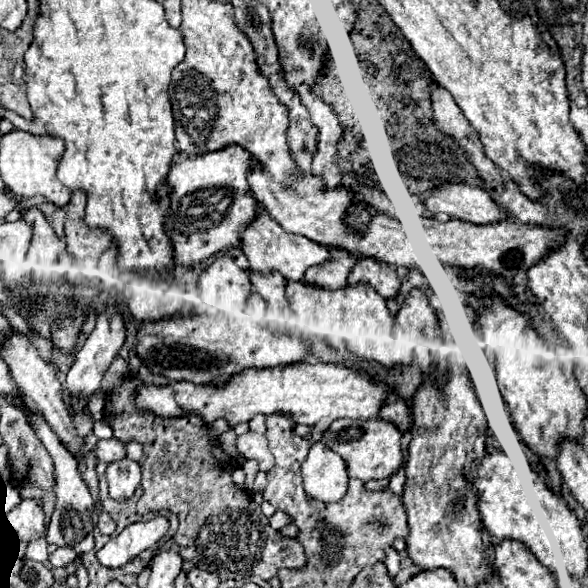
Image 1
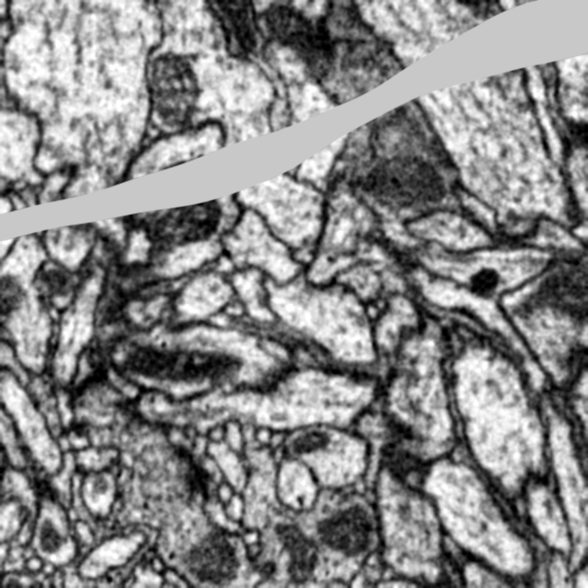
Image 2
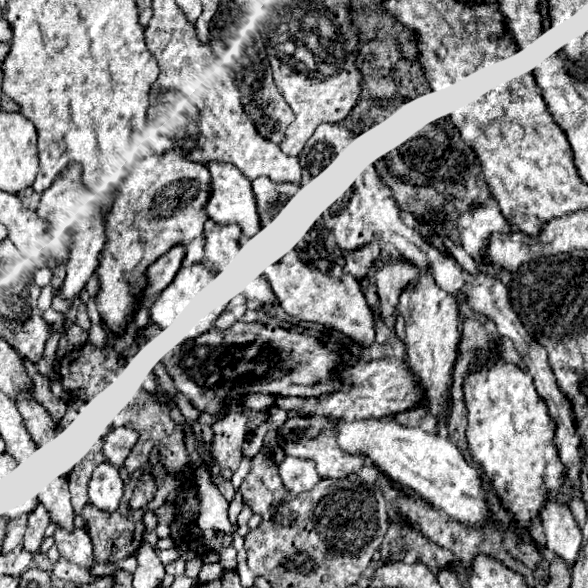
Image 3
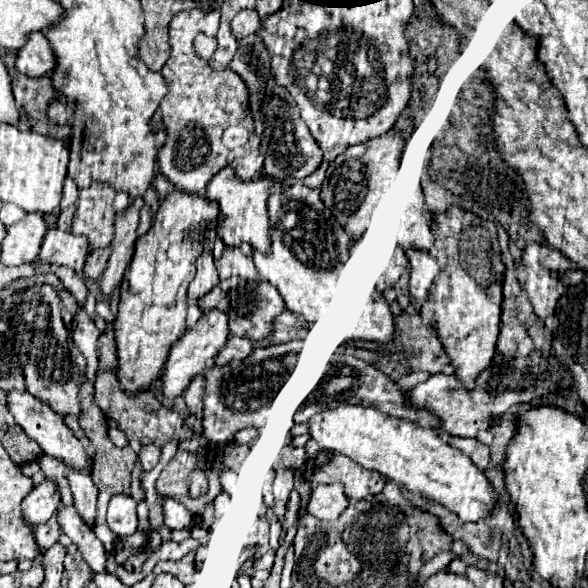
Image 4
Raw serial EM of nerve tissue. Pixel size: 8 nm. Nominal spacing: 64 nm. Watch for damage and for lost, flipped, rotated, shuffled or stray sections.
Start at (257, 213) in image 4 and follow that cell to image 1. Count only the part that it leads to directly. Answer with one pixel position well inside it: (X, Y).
(267, 245)

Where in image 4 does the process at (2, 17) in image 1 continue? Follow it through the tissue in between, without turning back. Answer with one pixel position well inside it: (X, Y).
(36, 60)

